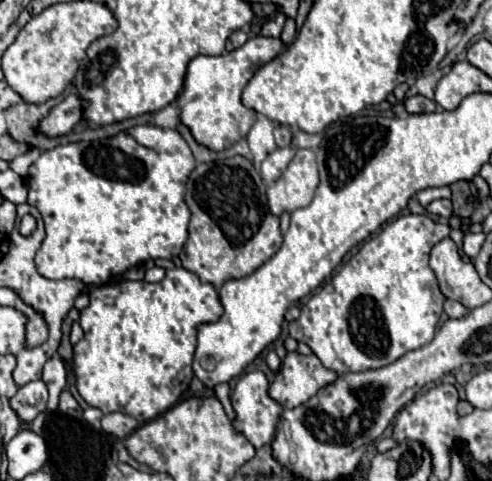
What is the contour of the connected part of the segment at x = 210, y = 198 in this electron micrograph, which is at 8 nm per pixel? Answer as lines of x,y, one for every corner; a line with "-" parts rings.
233,156
227,160
197,164
187,182
185,202
191,210
191,224
189,224
189,238
179,258
187,270
195,272
201,280
213,284
215,288
221,288
221,284
225,284
231,278
243,278
251,274
263,262
267,262
283,244
279,216
273,216
267,206
267,186
259,170
245,156

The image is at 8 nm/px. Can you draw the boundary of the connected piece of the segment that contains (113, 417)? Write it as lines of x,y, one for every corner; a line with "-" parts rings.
111,412
111,414
103,416
101,426
107,434
113,434
117,438
125,438
127,434
131,434
139,426
139,422
133,416
127,416
123,412

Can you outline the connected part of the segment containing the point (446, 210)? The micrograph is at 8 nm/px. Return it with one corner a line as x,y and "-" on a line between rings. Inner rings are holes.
435,200
435,202
431,202
427,206
427,210
433,212
433,214
439,214
443,218
449,218
449,214
451,214
451,200

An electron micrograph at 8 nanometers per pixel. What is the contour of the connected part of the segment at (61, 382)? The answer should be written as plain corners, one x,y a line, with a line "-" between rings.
53,356
45,362
43,366
43,382
49,388
49,404
47,404
47,414
53,414
59,406
59,394
67,386
67,368
61,356

